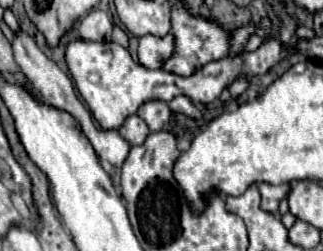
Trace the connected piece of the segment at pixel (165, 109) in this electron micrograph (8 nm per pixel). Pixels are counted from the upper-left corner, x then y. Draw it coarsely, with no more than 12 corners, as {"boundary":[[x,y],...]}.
{"boundary":[[145,101],[137,115],[151,131],[165,129],[171,111],[165,101]]}

